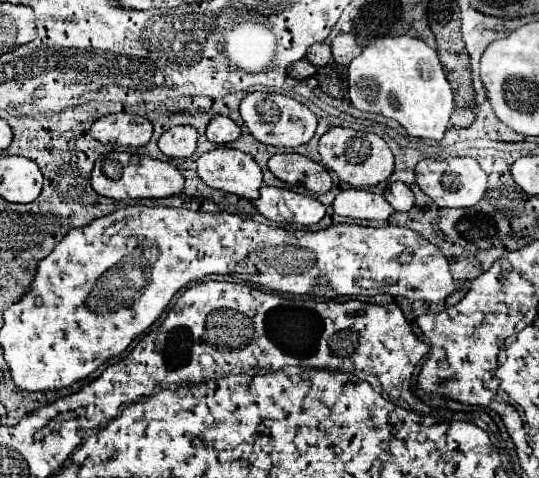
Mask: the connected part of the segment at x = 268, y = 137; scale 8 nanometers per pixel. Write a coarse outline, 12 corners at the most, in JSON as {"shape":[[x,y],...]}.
{"shape":[[282,94],[240,104],[250,134],[272,146],[312,140],[316,116]]}

